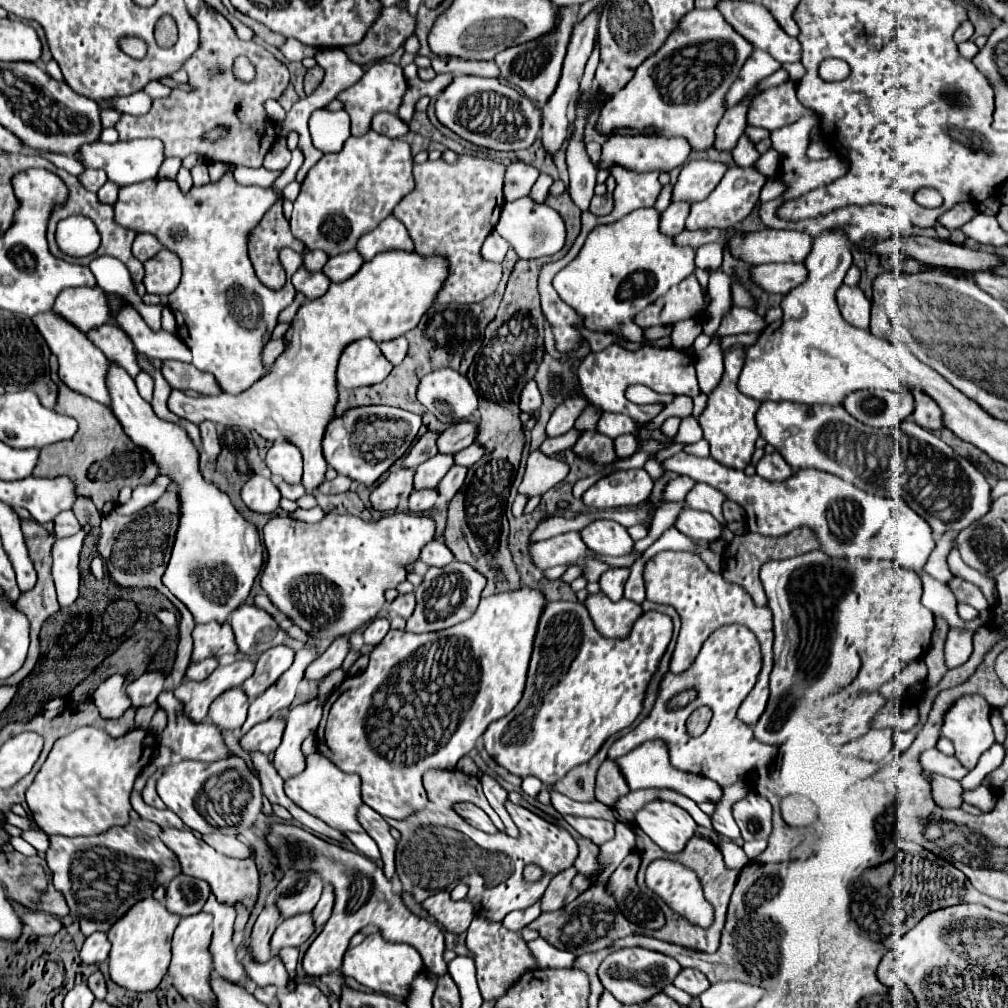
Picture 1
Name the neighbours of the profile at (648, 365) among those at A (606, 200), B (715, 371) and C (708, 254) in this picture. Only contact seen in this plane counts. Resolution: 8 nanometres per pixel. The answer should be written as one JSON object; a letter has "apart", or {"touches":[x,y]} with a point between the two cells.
{"A":"apart","B":{"touches":[696,374]},"C":"apart"}

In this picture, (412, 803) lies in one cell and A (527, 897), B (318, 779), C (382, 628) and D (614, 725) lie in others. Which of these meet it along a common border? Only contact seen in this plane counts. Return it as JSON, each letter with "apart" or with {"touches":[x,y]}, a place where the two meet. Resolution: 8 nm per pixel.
{"A":{"touches":[426,794]},"B":{"touches":[344,772]},"C":{"touches":[383,637]},"D":{"touches":[526,674]}}

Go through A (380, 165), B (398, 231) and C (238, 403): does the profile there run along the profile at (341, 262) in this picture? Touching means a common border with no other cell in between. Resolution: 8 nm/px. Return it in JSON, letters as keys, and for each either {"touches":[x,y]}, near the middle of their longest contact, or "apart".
{"A":{"touches":[342,253]},"B":{"touches":[360,254]},"C":{"touches":[350,276]}}

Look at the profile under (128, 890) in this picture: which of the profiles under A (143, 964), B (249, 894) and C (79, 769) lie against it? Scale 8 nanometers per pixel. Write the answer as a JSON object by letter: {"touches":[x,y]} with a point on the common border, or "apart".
{"A":{"touches":[128,910]},"B":{"touches":[171,850]},"C":{"touches":[89,835]}}

